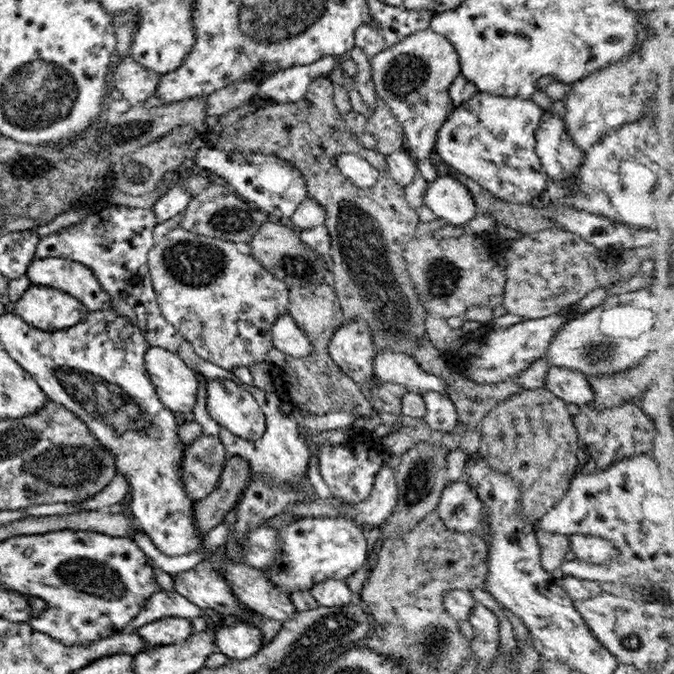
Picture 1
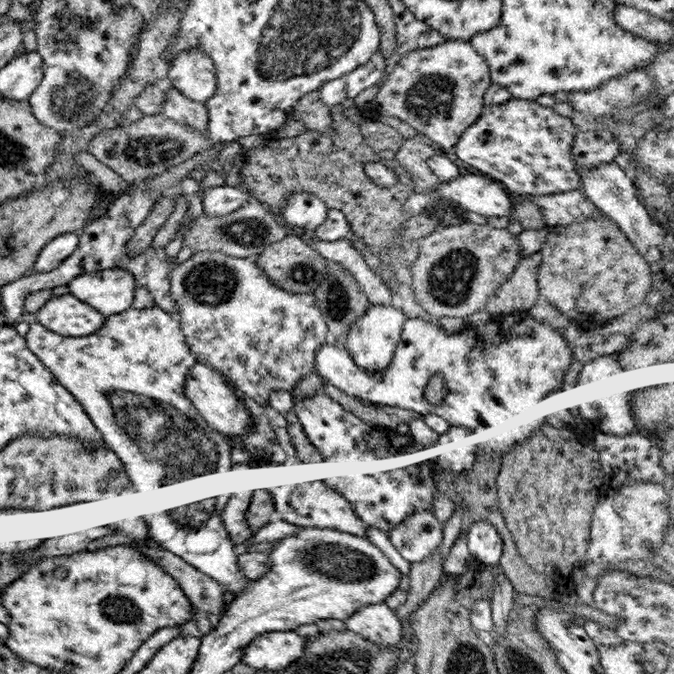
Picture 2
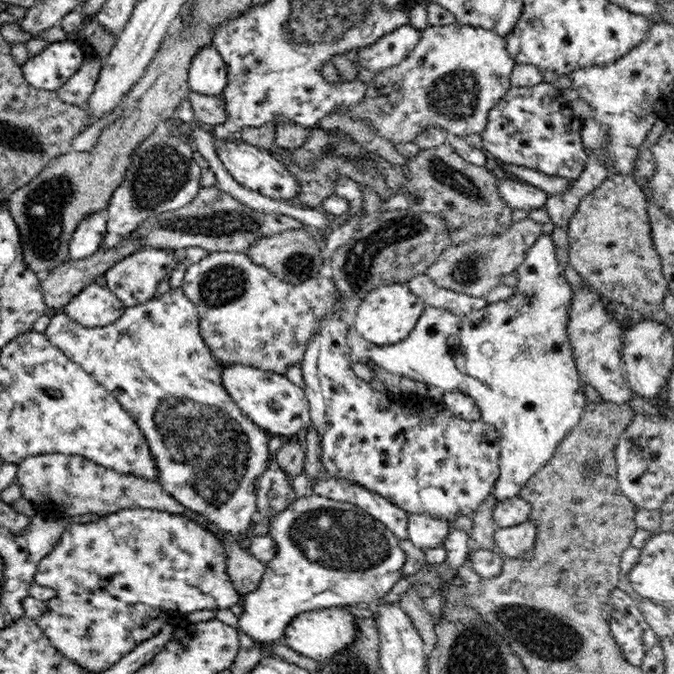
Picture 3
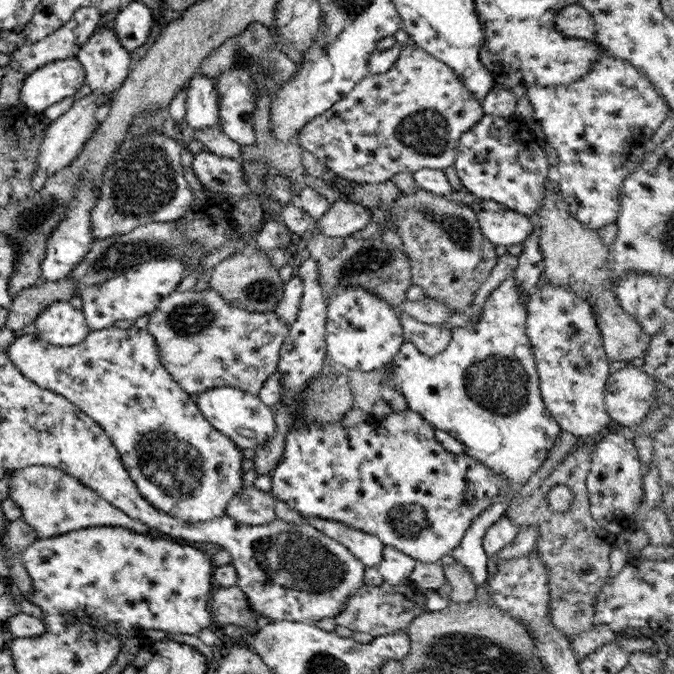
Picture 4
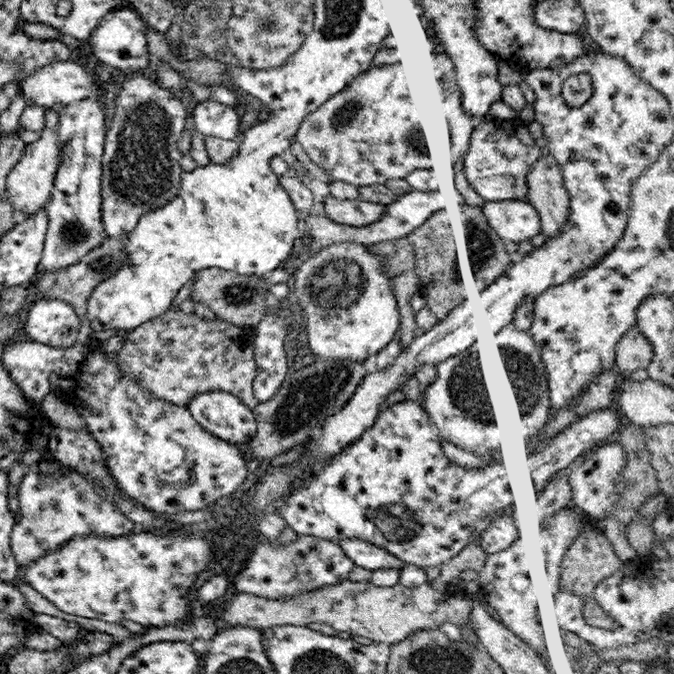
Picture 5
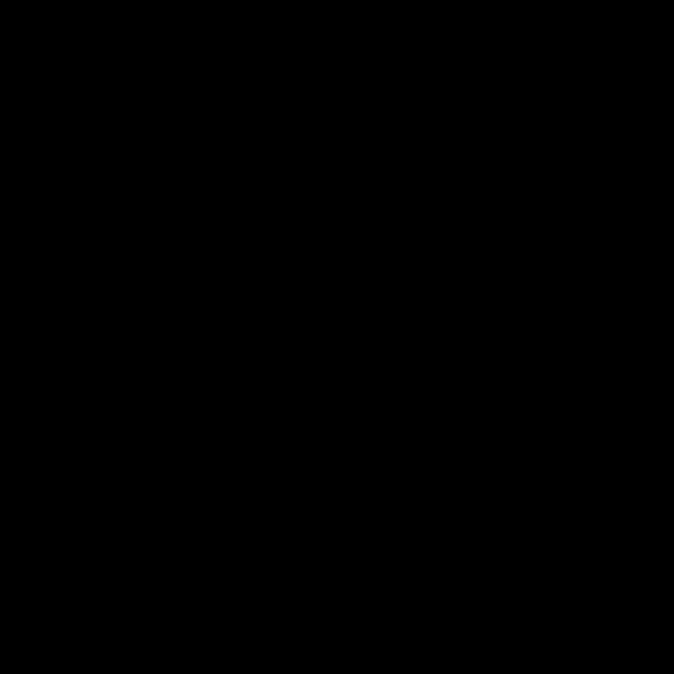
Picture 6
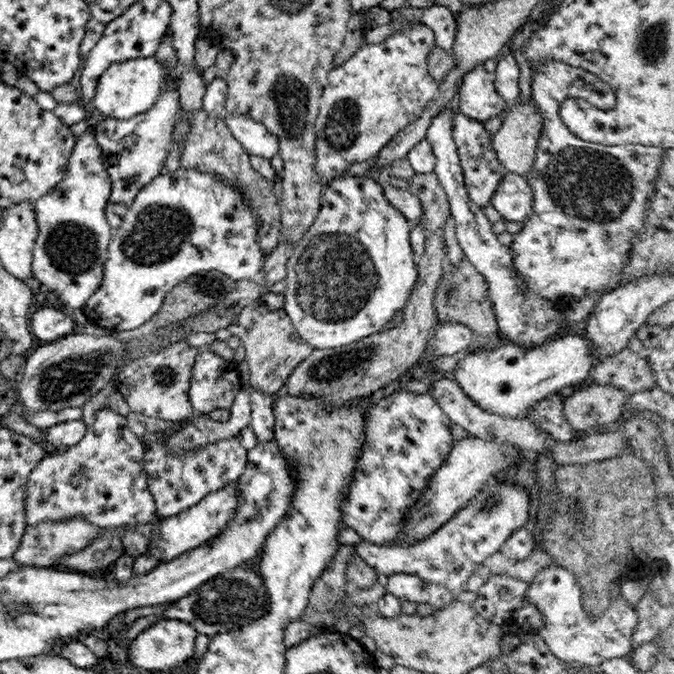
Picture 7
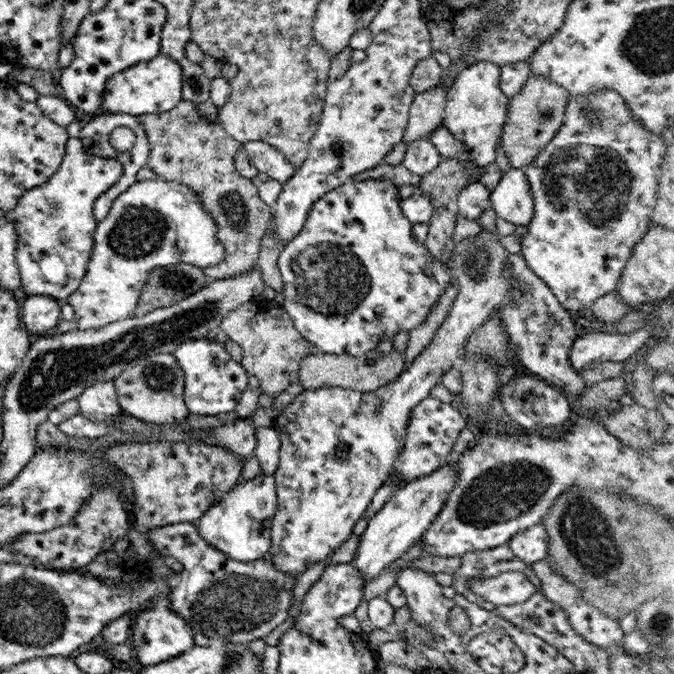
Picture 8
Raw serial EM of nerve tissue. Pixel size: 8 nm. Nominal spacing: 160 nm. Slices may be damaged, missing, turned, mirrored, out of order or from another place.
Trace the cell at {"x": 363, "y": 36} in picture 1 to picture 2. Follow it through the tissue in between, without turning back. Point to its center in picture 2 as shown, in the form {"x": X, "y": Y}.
{"x": 410, "y": 34}

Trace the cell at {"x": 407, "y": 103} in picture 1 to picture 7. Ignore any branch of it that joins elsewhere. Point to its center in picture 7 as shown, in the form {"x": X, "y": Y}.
{"x": 382, "y": 88}

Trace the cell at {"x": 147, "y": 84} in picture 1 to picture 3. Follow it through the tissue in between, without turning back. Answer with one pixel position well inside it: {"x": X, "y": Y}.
{"x": 208, "y": 109}

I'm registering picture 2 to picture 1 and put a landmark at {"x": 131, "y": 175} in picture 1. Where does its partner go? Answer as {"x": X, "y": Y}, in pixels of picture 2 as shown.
{"x": 163, "y": 189}

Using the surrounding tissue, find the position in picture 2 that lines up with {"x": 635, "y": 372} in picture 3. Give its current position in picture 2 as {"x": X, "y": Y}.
{"x": 608, "y": 410}

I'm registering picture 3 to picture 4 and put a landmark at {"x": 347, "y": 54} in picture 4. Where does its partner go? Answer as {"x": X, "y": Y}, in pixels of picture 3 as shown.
{"x": 370, "y": 29}

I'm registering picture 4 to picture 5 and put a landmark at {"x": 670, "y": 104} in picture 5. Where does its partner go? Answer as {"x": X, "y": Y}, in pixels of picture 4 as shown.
{"x": 661, "y": 107}

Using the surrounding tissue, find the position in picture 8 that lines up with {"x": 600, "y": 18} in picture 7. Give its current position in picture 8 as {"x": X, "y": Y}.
{"x": 615, "y": 12}

